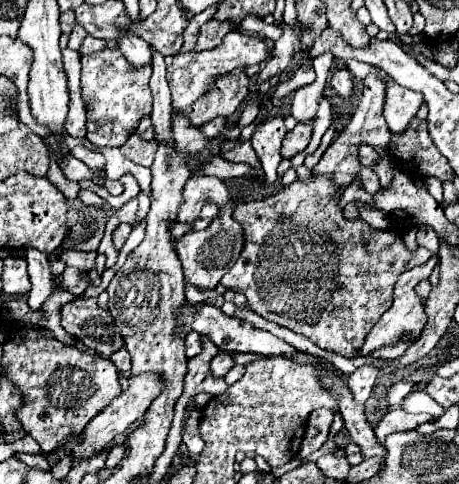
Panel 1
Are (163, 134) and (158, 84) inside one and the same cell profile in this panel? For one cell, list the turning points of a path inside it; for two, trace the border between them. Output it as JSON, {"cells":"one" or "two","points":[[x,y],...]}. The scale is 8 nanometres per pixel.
{"cells":"one","points":[[164,104]]}

